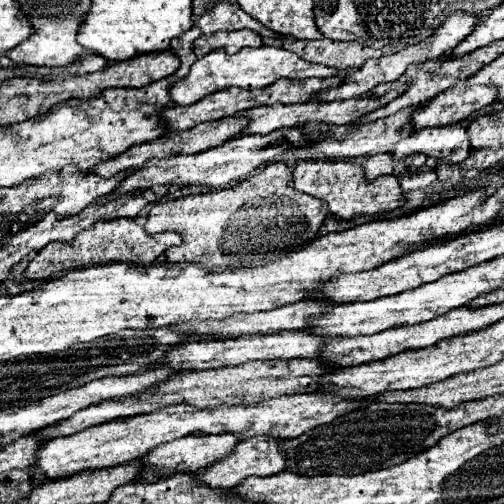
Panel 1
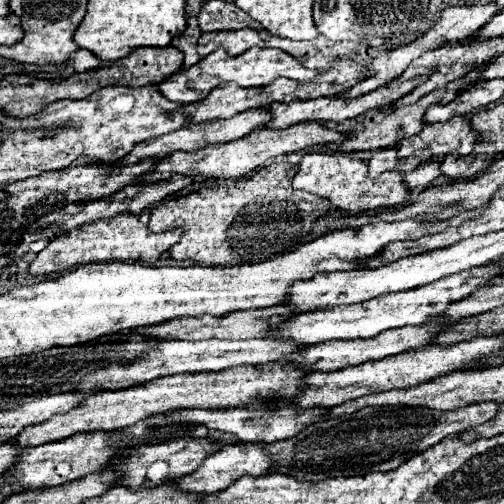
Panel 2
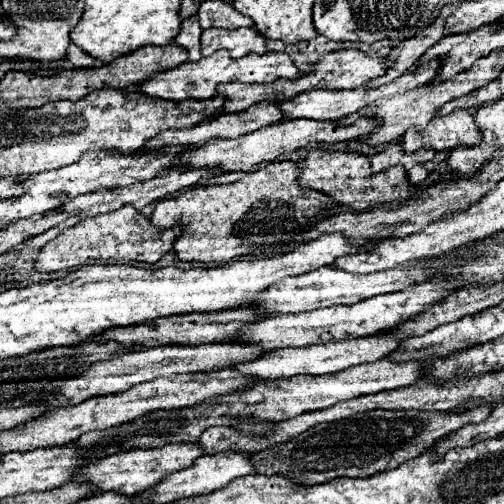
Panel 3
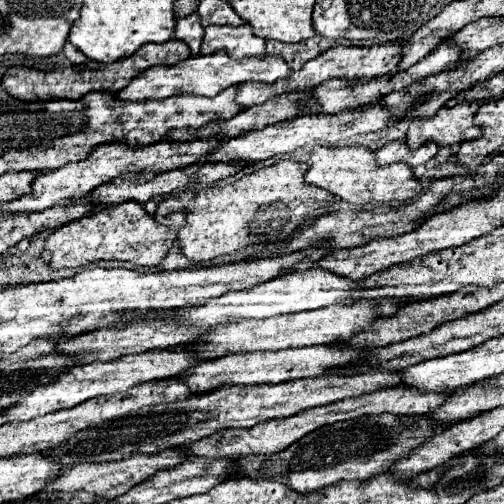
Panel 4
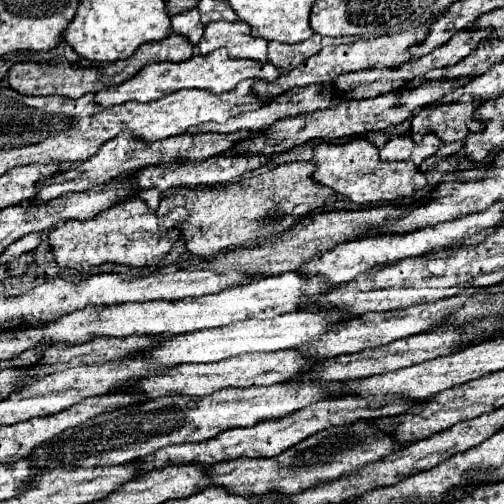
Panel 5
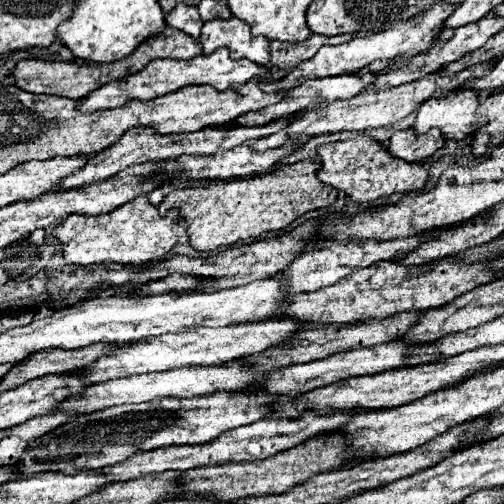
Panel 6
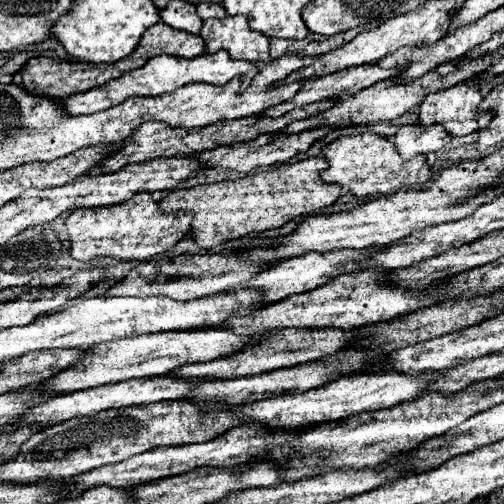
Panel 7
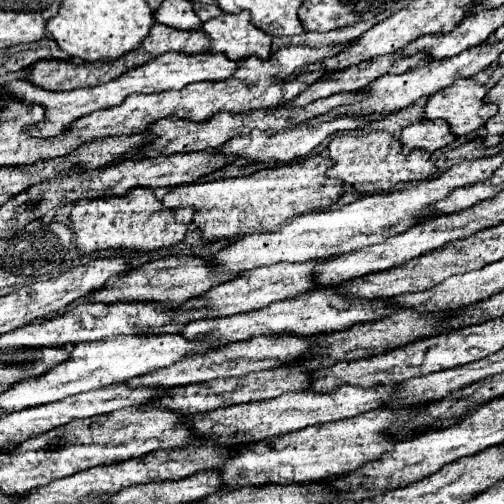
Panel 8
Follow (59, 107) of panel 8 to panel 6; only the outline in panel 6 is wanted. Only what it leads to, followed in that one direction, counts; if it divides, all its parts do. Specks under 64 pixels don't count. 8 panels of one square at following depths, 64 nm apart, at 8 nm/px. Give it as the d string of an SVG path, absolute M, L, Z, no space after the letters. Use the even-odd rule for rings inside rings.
M218 48L212 54L200 54L196 58L190 60L168 60L168 58L160 58L160 60L152 60L150 64L146 64L140 72L120 80L120 82L112 82L106 84L104 88L98 88L94 92L90 92L86 96L86 100L82 100L82 104L78 106L82 112L94 112L94 110L108 110L108 108L118 108L124 106L126 100L152 100L170 92L176 92L184 86L200 86L200 84L208 84L216 90L238 90L244 82L248 82L254 76L268 76L270 68L268 66L260 66L252 60L232 60L228 56L228 48Z

